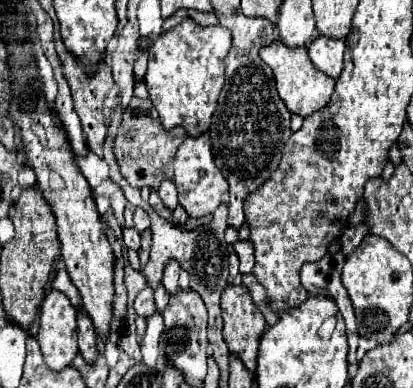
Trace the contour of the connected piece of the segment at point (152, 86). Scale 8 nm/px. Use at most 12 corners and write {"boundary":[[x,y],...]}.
{"boundary":[[190,17],[152,41],[144,81],[166,129],[208,131],[228,29]]}

